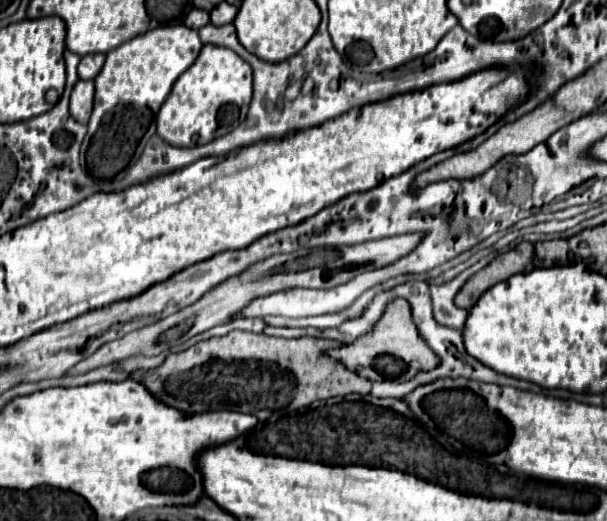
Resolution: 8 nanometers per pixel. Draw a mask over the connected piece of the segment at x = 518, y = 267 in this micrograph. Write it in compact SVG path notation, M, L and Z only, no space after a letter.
M522 241L518 247L498 255L490 265L486 265L482 271L470 277L456 295L456 305L470 309L492 285L506 281L516 273L526 273L532 269L534 269L534 243Z

